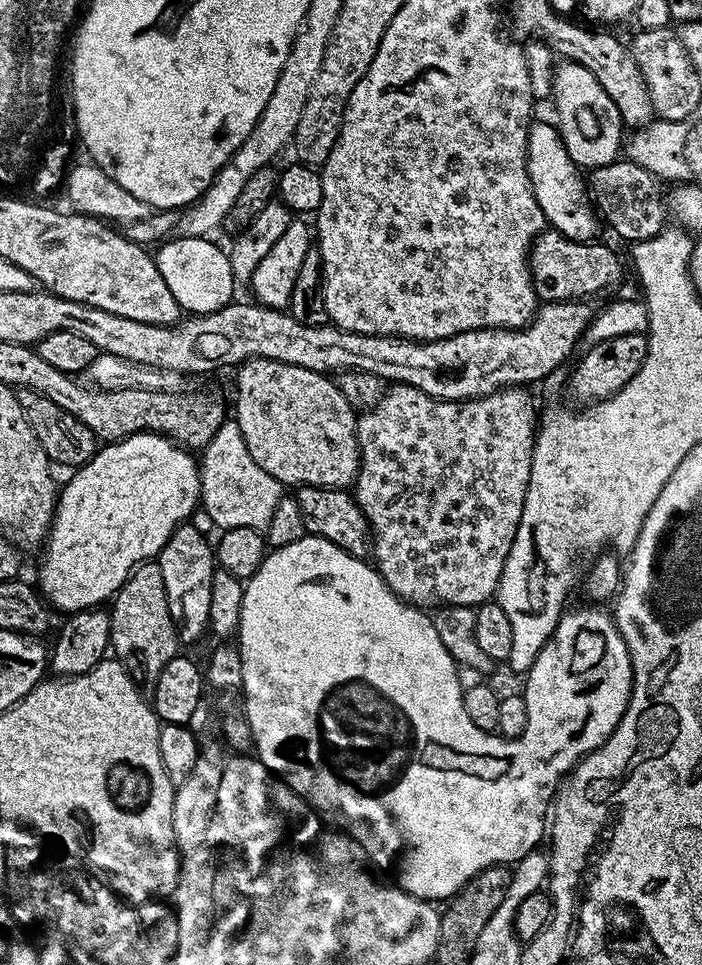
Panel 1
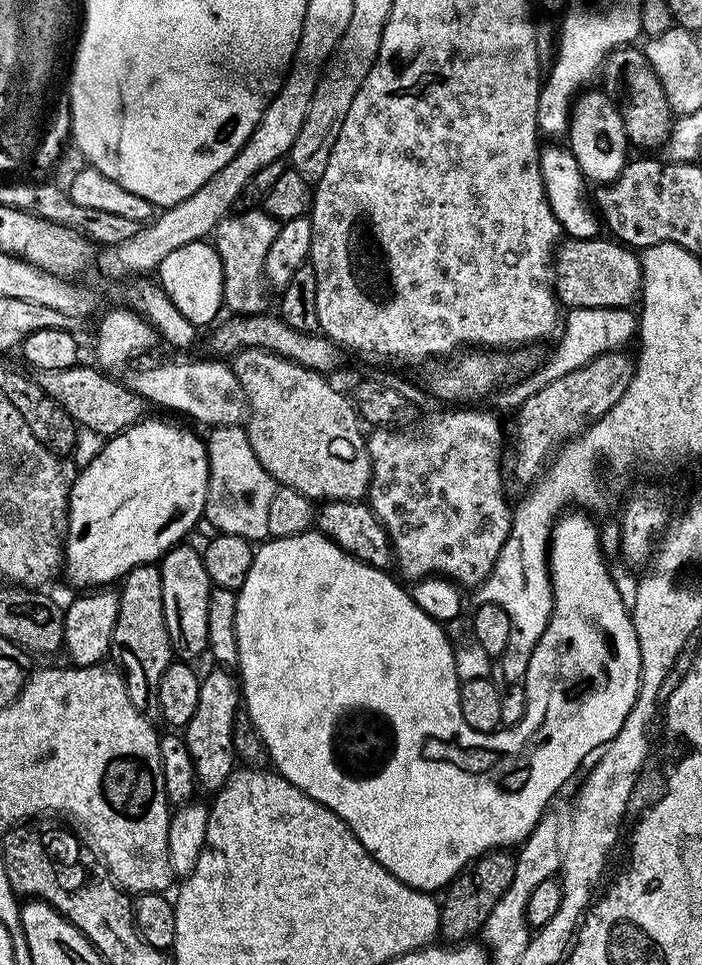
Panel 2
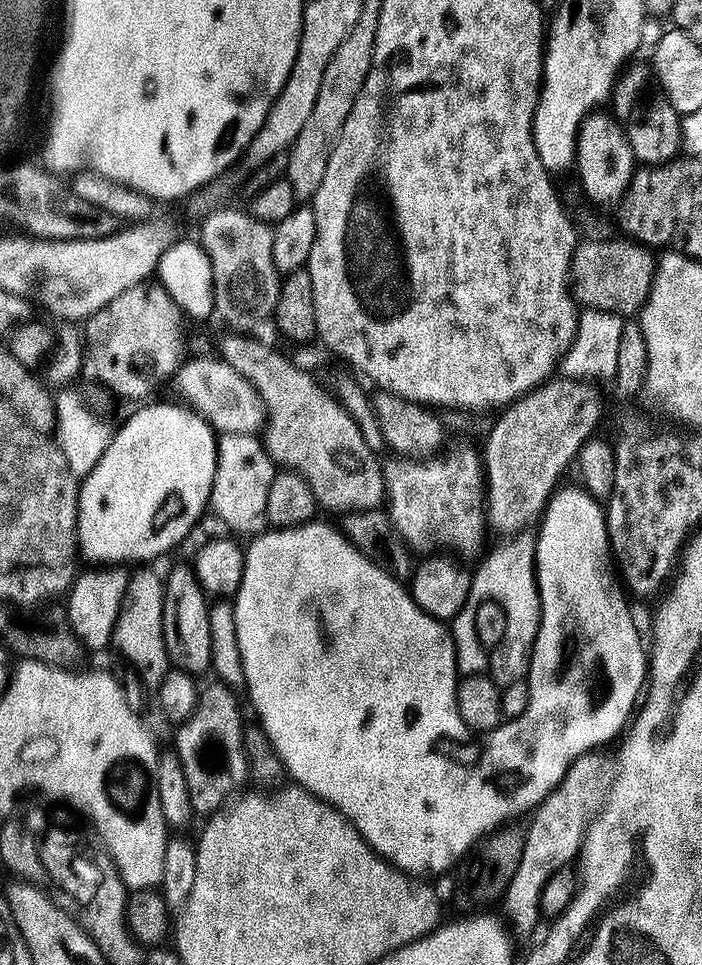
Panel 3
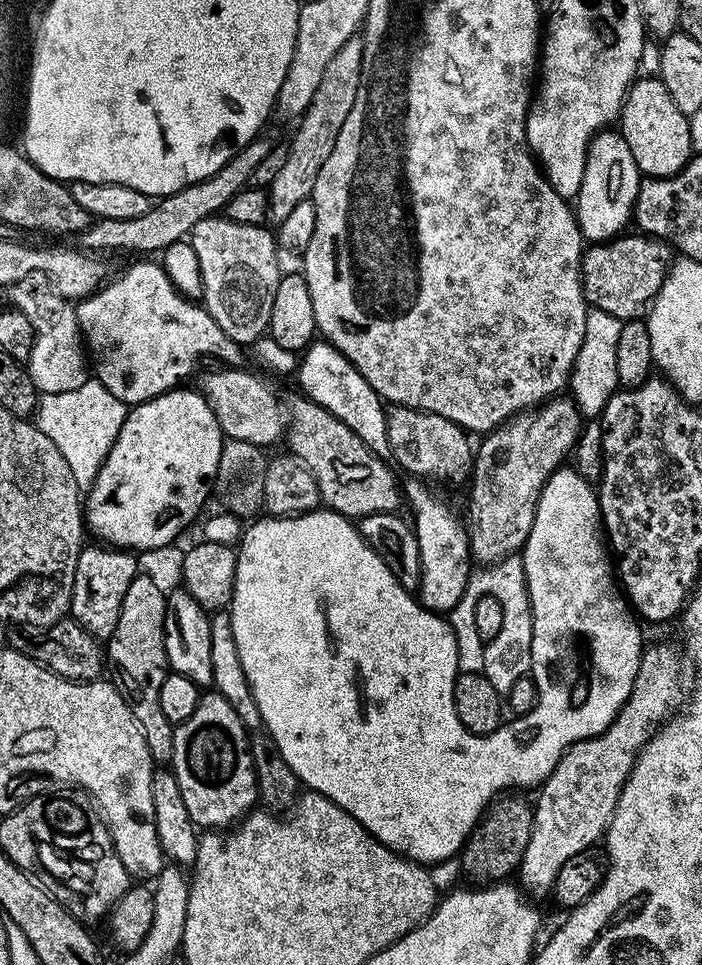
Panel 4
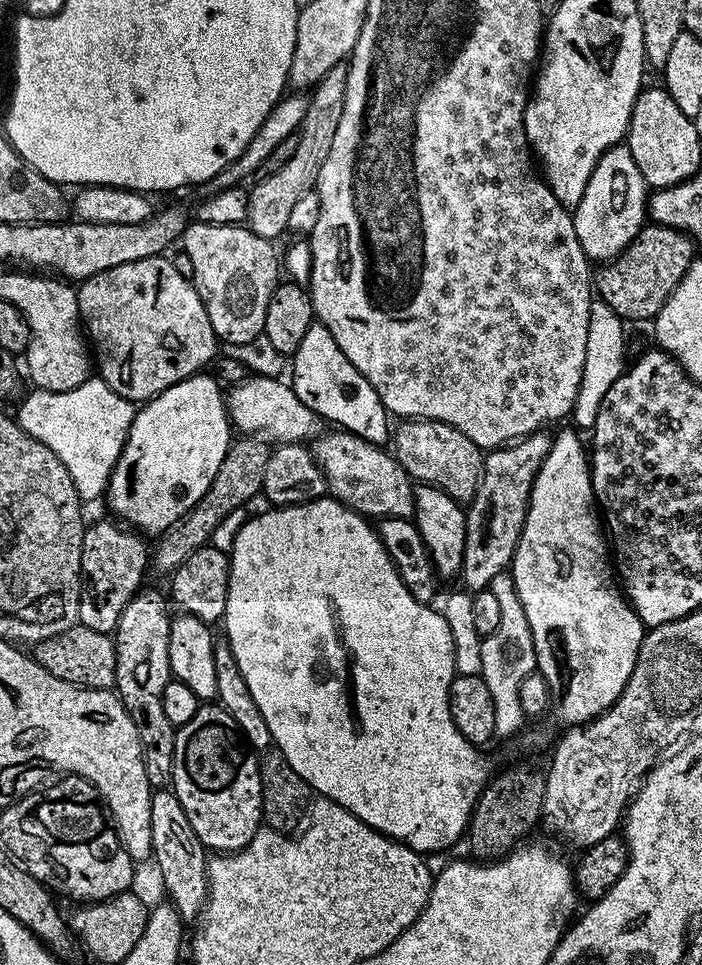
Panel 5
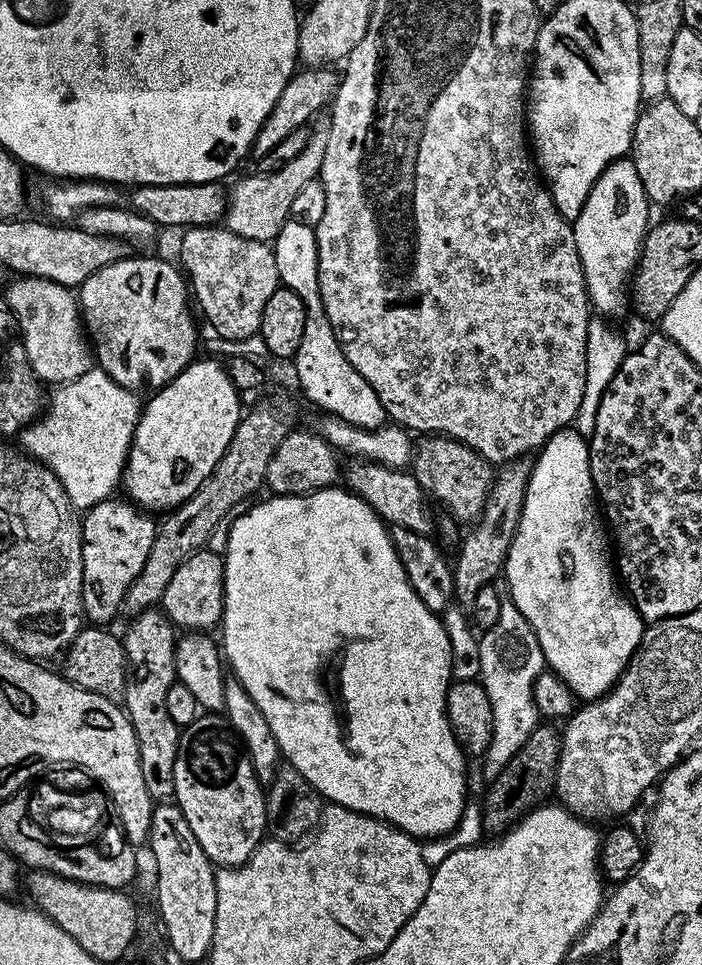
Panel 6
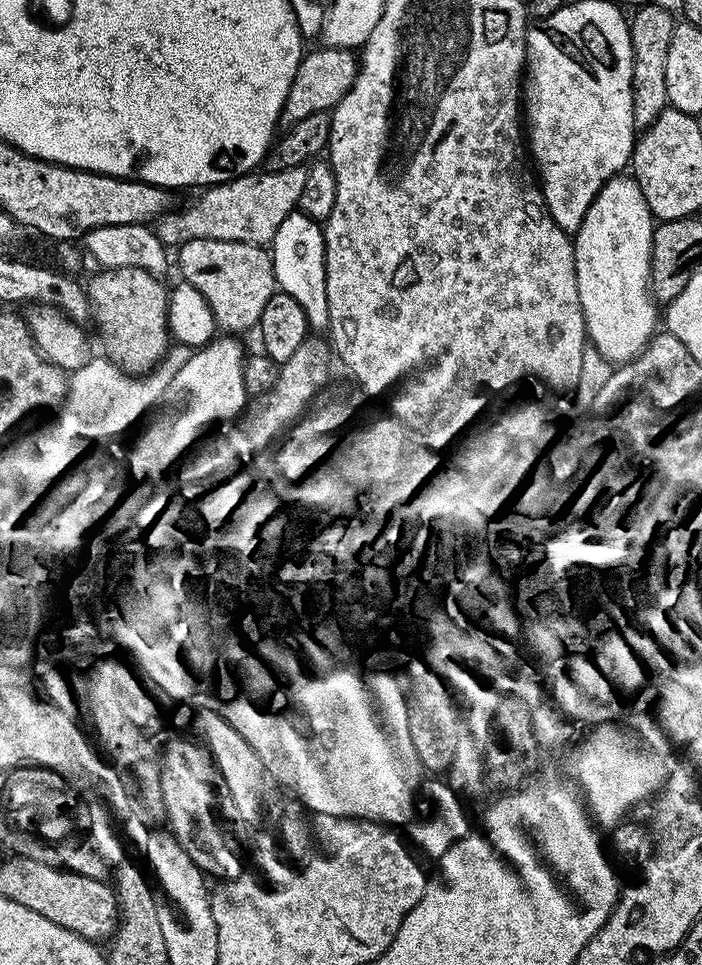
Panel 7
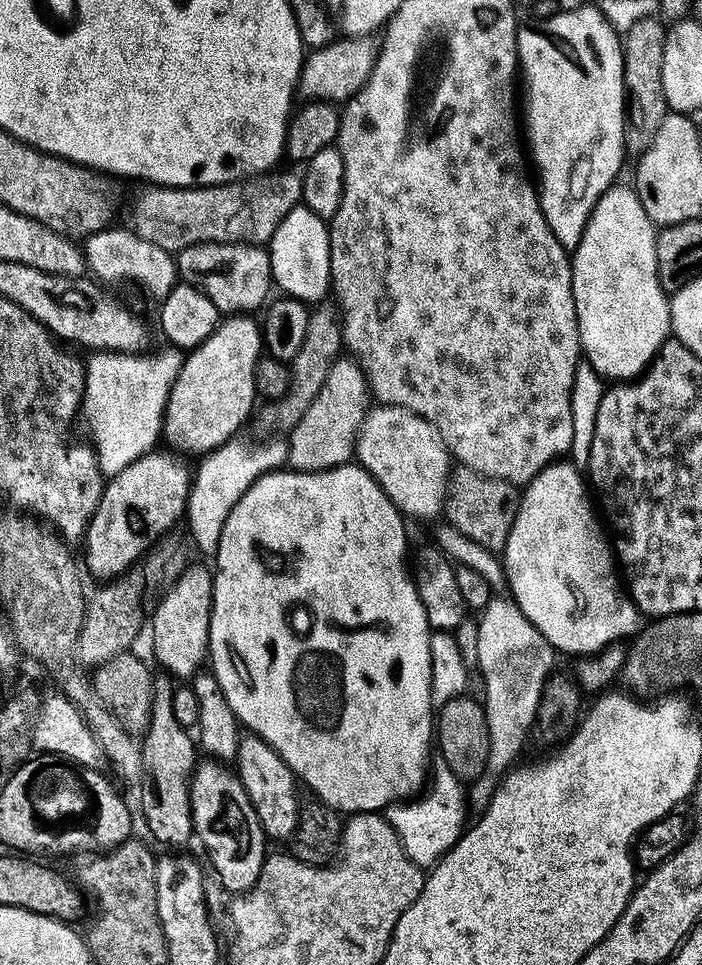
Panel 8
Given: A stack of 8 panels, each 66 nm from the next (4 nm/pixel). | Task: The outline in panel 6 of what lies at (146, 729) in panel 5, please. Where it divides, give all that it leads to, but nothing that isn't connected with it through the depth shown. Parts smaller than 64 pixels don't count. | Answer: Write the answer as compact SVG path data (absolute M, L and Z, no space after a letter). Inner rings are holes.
M159 607L147 608L145 612L137 612L131 617L132 625L128 633L123 633L124 653L128 659L128 681L122 707L128 713L128 721L132 723L132 729L138 742L138 758L142 766L142 779L146 782L146 790L154 798L168 798L174 793L174 758L178 754L180 745L180 733L182 729L170 718L166 711L166 690L176 680L176 642L177 629L174 627L168 615Z

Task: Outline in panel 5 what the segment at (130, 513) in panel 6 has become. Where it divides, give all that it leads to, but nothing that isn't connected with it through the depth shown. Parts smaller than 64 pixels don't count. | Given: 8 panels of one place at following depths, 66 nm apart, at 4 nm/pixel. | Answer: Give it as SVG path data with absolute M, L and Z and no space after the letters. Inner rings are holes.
M107 519L89 523L84 530L78 614L79 623L90 626L90 630L112 634L118 626L118 618L122 618L122 610L126 610L126 602L141 591L144 571L150 568L150 548L144 545L145 537L139 531L129 530L115 519Z

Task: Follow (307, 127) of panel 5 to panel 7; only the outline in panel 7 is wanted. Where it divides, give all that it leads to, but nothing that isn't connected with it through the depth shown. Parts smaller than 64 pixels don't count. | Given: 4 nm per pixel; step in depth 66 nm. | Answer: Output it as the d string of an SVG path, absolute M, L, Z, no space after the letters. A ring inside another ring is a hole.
M307 167L277 172L253 170L226 184L205 187L197 200L190 201L185 208L177 207L166 212L155 221L156 237L166 246L179 246L194 238L271 245L270 242L279 234L280 227L283 224L285 227L297 211L307 173Z

